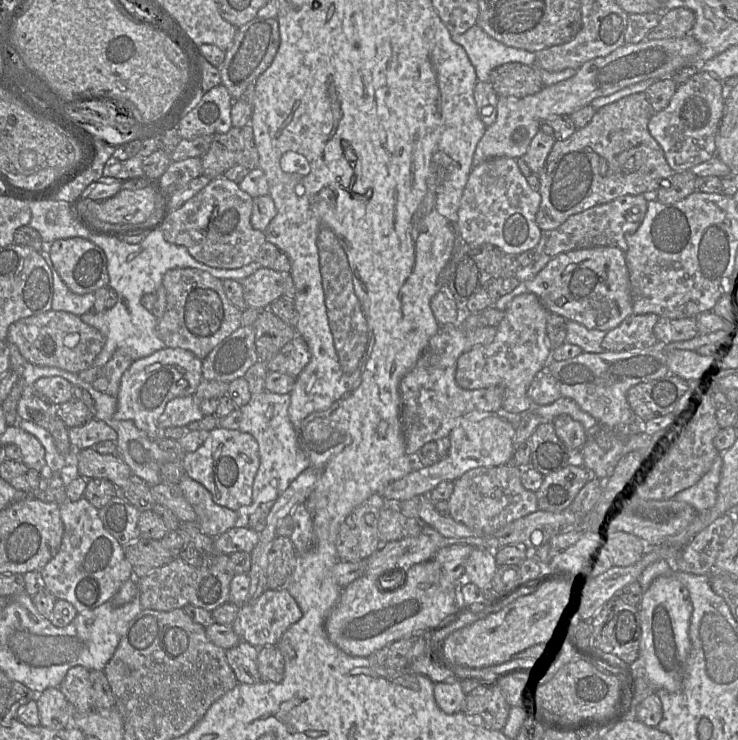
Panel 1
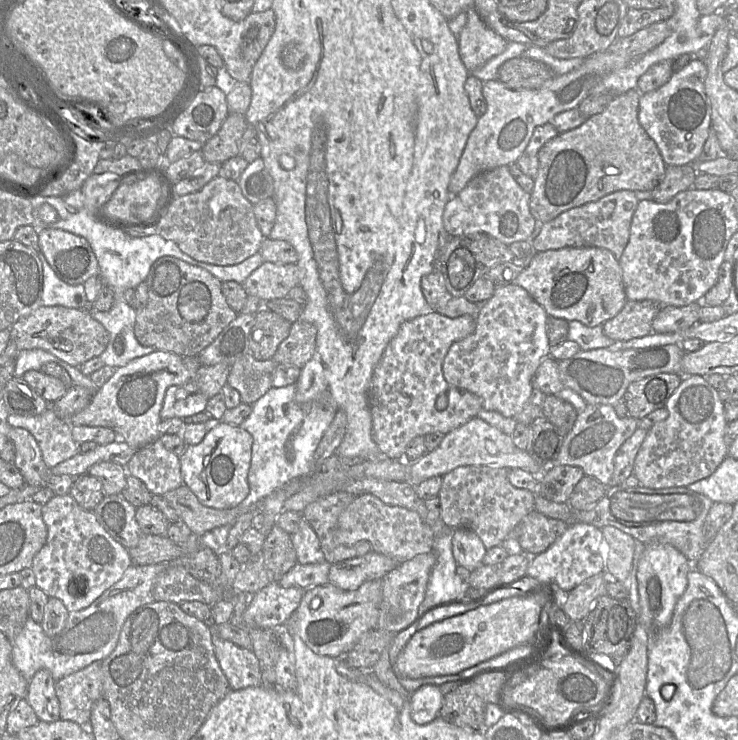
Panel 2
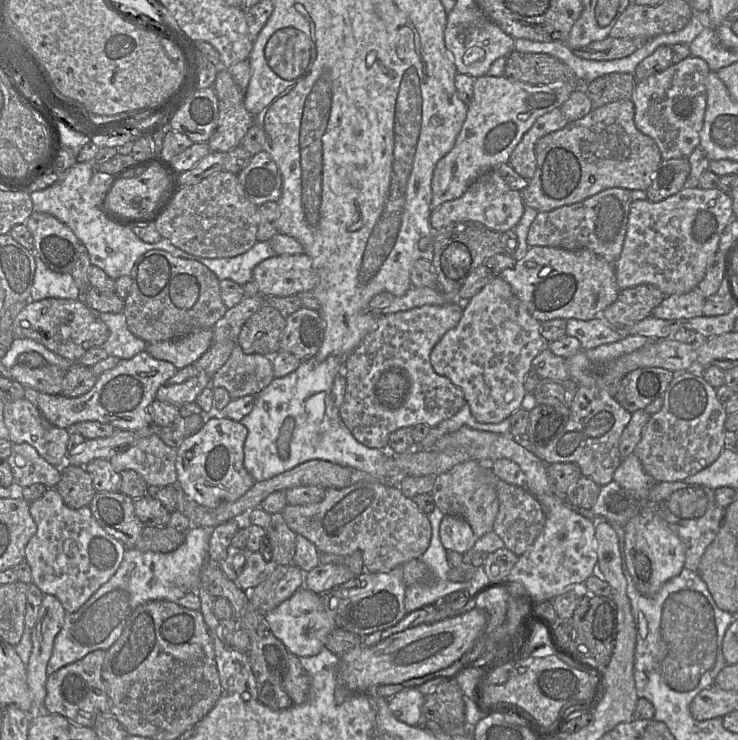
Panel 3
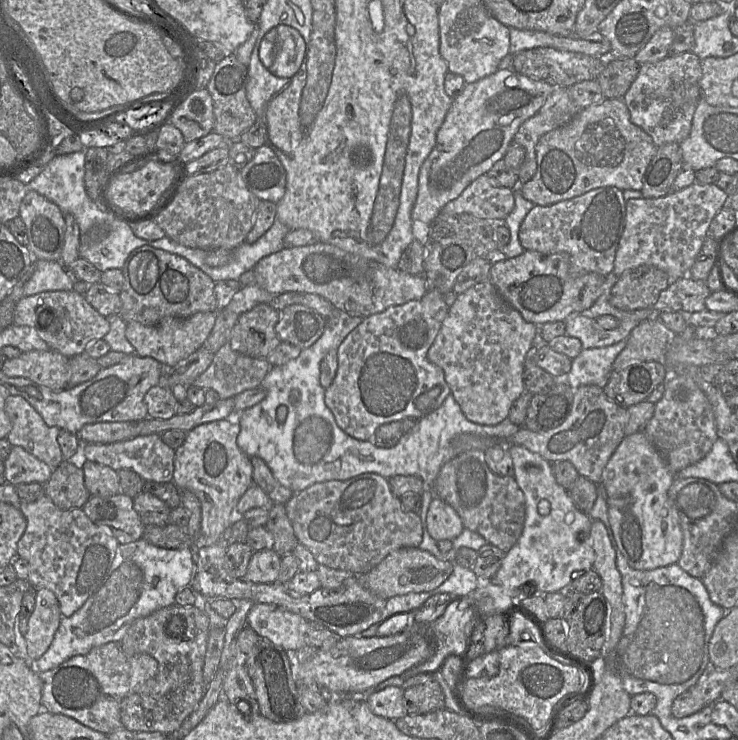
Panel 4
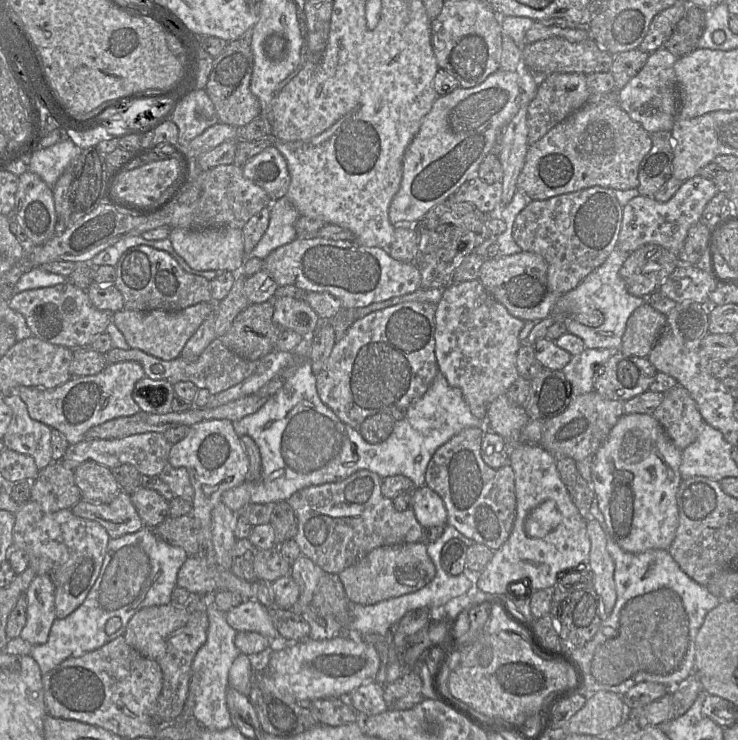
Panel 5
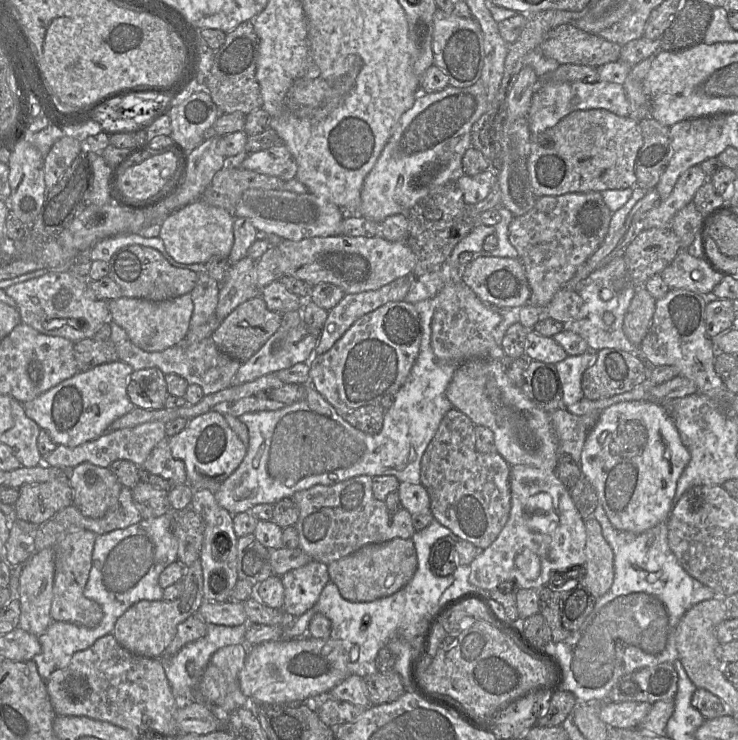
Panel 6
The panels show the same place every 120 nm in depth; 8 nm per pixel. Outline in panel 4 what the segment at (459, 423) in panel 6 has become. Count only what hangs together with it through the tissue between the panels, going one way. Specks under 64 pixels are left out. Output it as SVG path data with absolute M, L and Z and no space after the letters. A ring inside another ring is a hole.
M469 450L445 462L432 488L456 510L464 526L482 535L487 543L508 552L519 540L526 516L525 495L514 476L500 476L489 468L483 451Z

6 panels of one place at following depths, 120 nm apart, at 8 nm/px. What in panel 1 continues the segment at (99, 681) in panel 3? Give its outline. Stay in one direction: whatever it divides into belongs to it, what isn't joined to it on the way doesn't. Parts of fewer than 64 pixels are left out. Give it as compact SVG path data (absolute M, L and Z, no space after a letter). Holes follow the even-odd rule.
M83 666L68 670L59 689L78 714L92 711L92 685L90 671Z

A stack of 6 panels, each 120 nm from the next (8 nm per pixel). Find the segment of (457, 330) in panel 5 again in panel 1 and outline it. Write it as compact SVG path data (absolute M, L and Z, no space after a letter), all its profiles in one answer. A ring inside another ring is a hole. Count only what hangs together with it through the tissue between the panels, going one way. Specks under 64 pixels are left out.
M525 292L515 296L496 327L493 341L475 346L458 358L455 373L457 384L467 390L503 386L502 409L517 414L531 409L534 404L527 395L528 387L535 375L547 368L552 360L548 346L547 315L548 310L535 294Z

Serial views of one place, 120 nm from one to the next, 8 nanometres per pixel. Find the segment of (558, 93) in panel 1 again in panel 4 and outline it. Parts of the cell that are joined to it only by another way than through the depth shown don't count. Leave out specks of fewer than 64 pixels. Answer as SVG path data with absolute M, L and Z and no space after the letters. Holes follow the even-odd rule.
M513 69L497 70L495 73L486 76L474 83L466 84L463 91L456 98L453 99L452 105L445 116L444 122L437 132L436 144L421 165L418 176L417 197L411 212L411 218L416 226L418 226L419 224L429 224L432 220L434 220L434 218L440 213L441 209L448 202L457 198L472 181L474 181L480 175L486 174L498 160L503 159L506 150L510 143L513 141L514 136L517 133L520 125L538 112L538 110L543 106L546 99L553 92L554 89L555 86L551 84L531 79L516 72Z

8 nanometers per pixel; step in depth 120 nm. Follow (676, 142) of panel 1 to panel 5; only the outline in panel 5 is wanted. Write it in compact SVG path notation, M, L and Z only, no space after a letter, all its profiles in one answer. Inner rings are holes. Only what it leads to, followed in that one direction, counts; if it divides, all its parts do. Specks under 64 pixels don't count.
M664 48L649 54L642 69L618 90L620 107L649 134L657 131L671 132L678 117L678 86L674 69L677 59L678 57Z

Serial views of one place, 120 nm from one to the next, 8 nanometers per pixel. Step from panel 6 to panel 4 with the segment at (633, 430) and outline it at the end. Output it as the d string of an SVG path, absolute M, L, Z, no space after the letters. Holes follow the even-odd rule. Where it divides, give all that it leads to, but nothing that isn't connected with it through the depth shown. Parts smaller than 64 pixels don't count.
M644 431L625 436L603 469L601 484L606 492L609 523L620 551L634 569L653 570L677 564L681 556L683 533L678 513L668 499L668 490L675 477Z

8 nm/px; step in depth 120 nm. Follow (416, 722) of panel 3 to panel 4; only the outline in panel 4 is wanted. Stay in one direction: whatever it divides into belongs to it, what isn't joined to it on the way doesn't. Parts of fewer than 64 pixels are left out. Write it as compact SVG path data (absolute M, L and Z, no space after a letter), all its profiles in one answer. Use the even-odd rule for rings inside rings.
M388 686L363 696L375 715L394 721L407 715L403 705L403 694L401 686Z

